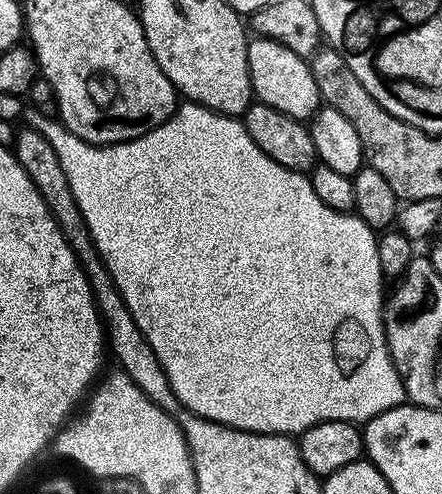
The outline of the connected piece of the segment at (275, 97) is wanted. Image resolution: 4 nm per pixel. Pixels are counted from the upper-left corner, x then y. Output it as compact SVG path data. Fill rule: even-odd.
M258 37L248 42L247 60L249 61L251 89L258 102L269 105L294 119L310 121L315 118L315 114L319 112L323 103L323 98L317 89L317 81L313 81L313 73L308 60L293 53L293 49L285 49L285 45L277 45L277 41Z

